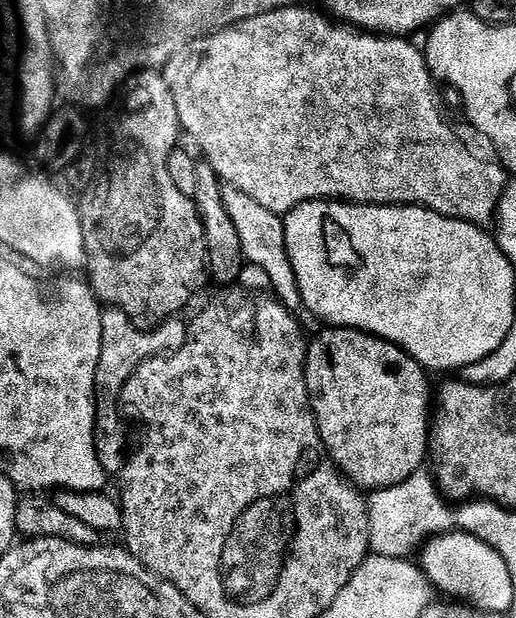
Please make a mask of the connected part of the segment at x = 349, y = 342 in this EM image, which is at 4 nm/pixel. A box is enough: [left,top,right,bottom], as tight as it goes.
[304,327,434,491]

